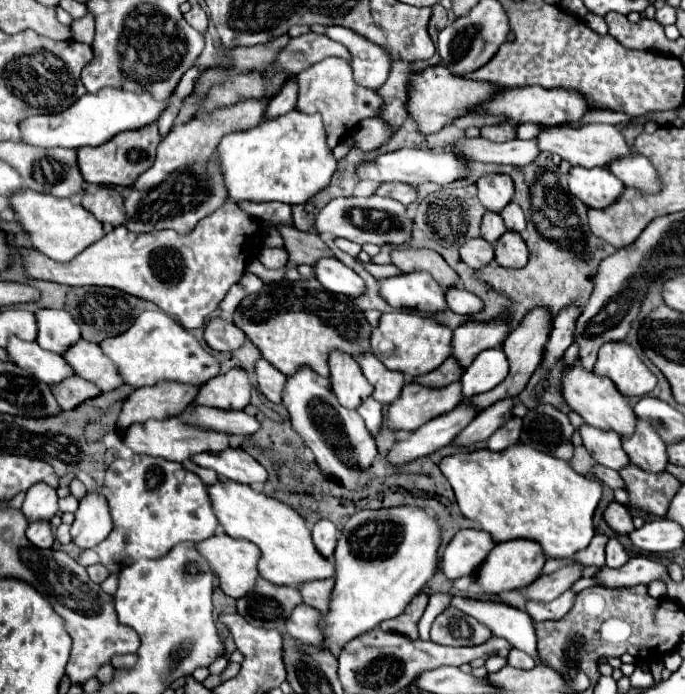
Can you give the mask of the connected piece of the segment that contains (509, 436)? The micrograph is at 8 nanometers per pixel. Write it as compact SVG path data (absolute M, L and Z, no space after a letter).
M510 417L500 429L496 429L496 433L488 439L486 447L492 451L504 451L510 445L518 443L520 437L520 429L522 429L522 419L520 417Z

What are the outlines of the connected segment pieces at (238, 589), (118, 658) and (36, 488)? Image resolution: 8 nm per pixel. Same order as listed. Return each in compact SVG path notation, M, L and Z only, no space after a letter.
M212 535L208 541L200 541L196 543L196 549L200 555L206 557L206 561L210 563L212 571L218 575L220 581L220 589L238 599L244 597L246 593L250 593L250 589L254 589L254 581L258 579L258 547L254 543L250 543L248 539L240 539L240 537L230 537L230 535Z
M137 654L116 655L111 662L114 668L130 669L134 667L138 660Z
M36 483L28 489L22 513L28 519L28 523L36 521L50 521L58 513L58 495L50 485Z

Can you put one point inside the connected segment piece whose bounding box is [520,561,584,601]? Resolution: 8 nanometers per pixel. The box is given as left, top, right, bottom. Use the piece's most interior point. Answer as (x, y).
(548, 587)

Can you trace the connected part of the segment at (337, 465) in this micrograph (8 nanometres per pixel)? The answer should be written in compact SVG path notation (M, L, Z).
M304 365L294 375L286 377L286 385L282 391L282 405L290 413L294 431L316 455L318 467L324 473L338 479L344 487L360 489L358 473L370 469L374 457L378 455L376 443L370 431L366 429L362 417L358 417L356 411L350 411L336 401L330 381Z

